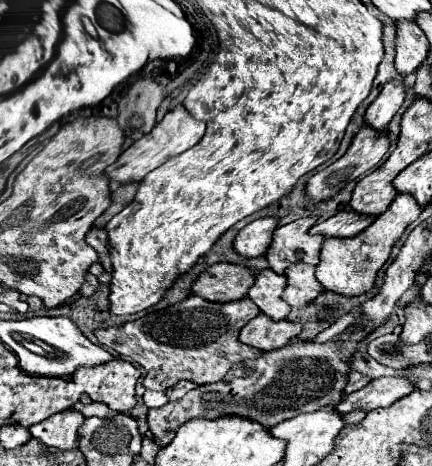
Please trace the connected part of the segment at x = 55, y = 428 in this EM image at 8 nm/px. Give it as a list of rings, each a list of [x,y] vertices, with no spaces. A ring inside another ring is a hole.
[[[74,409],[60,411],[36,425],[30,427],[32,437],[40,439],[44,445],[56,449],[76,449],[78,447],[78,429],[84,423],[84,415],[76,413]]]

